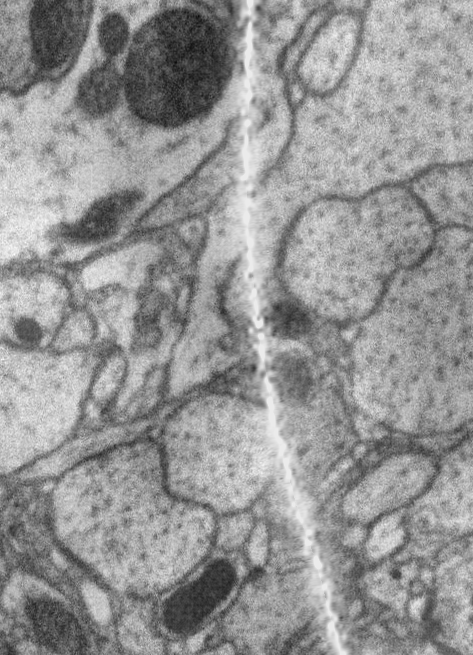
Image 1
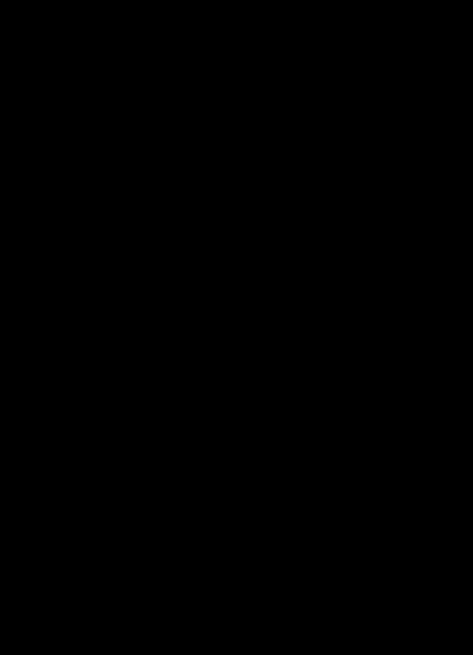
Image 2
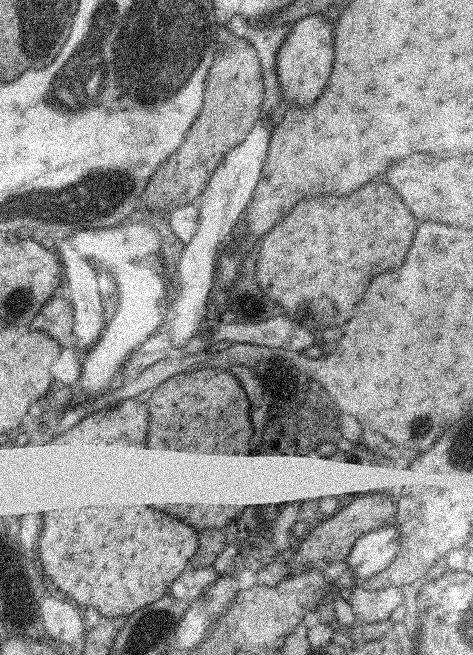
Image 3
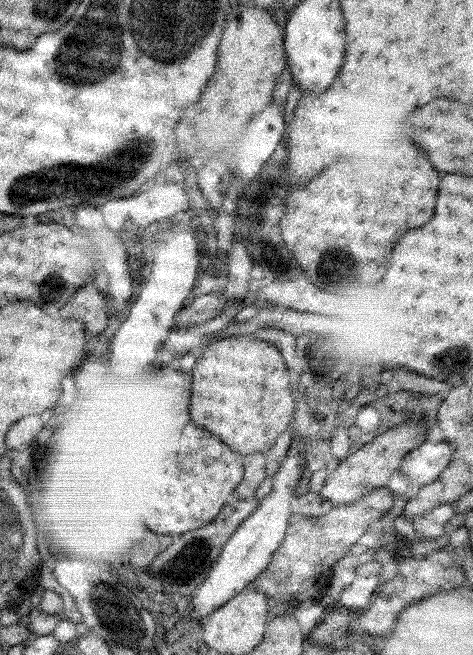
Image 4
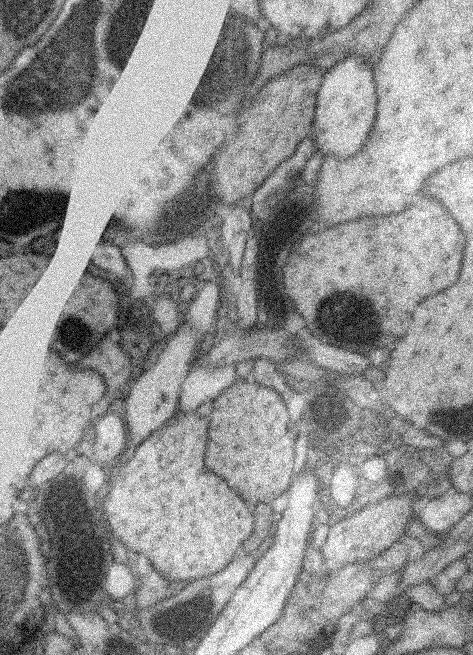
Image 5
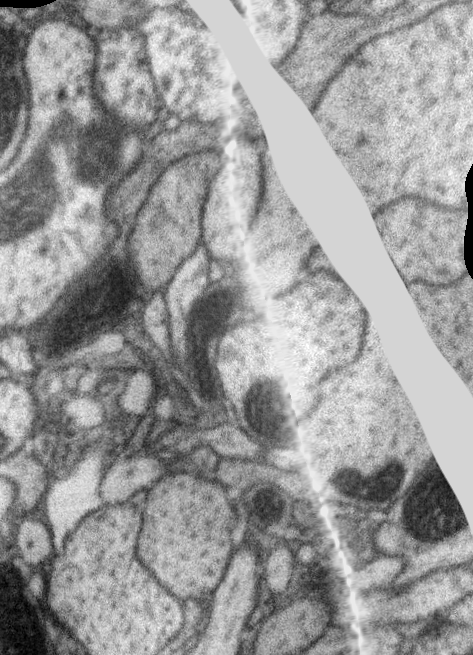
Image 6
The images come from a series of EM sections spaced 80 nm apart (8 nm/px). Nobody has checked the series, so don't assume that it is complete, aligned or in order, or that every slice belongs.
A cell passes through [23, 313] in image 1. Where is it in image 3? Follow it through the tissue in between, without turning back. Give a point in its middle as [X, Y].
[15, 277]

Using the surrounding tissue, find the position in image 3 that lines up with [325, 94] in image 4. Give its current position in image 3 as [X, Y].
[307, 128]

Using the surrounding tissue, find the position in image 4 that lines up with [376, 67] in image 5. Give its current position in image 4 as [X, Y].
[341, 9]

